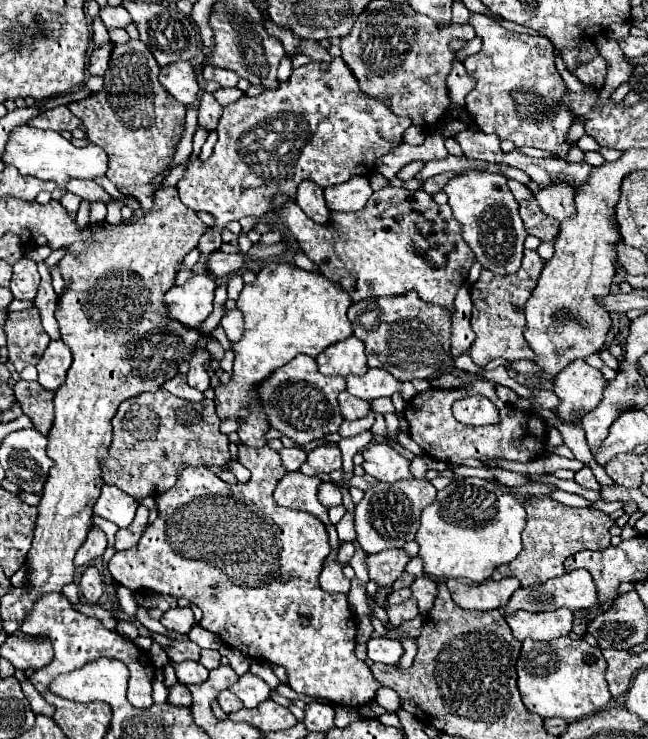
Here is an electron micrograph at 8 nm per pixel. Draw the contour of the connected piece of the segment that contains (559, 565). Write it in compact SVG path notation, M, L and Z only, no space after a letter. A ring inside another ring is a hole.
M548 496L530 498L524 504L524 508L526 508L526 528L522 532L524 548L518 554L518 558L496 568L492 574L492 580L514 576L520 580L522 586L542 584L550 578L564 574L564 560L570 554L576 554L582 550L602 550L610 546L608 530L614 524L614 520L596 508L570 508Z

